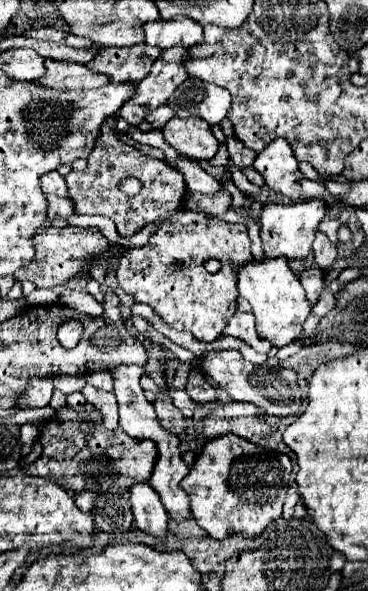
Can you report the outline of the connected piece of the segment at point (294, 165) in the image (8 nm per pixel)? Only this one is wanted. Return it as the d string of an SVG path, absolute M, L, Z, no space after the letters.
M285 139L269 143L255 159L253 167L265 179L265 185L275 193L299 201L299 199L325 199L329 205L337 201L326 189L323 181L310 180L301 173L291 145Z

